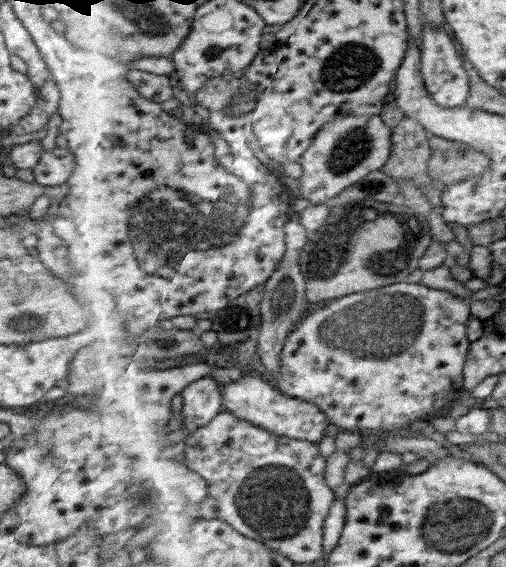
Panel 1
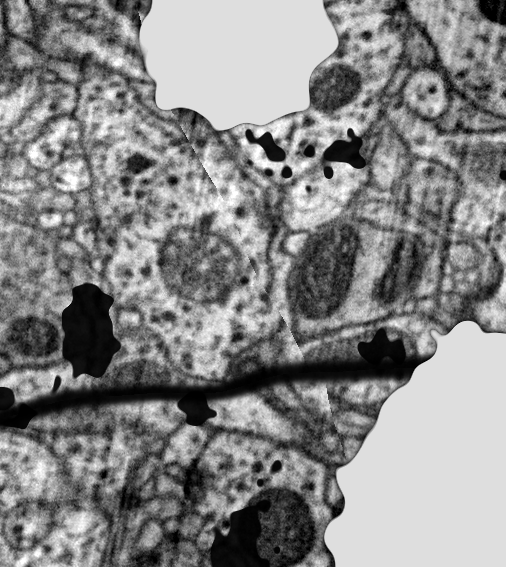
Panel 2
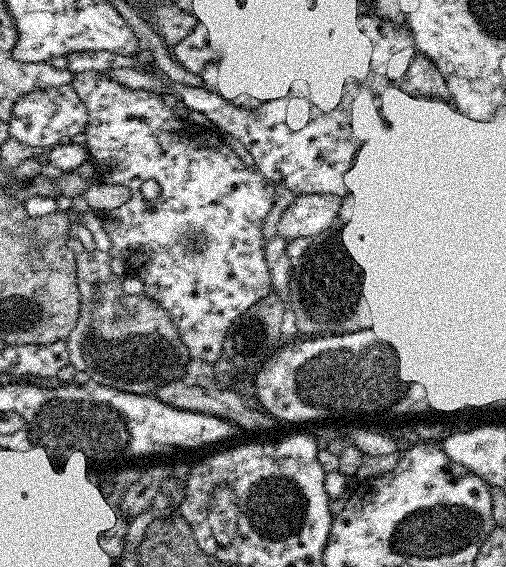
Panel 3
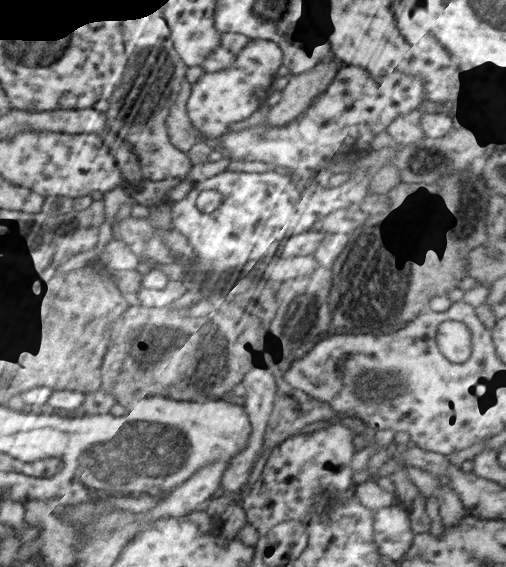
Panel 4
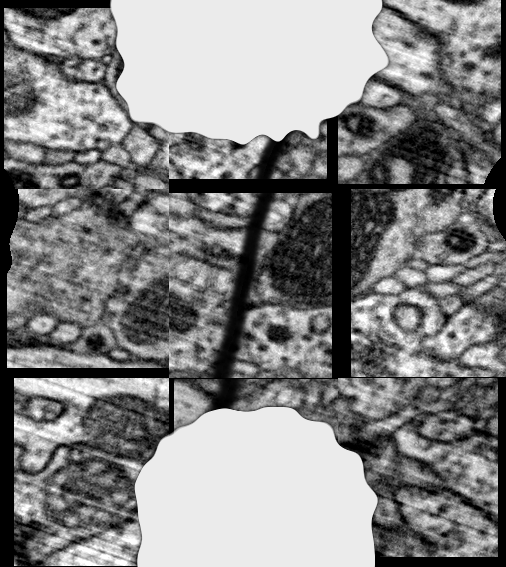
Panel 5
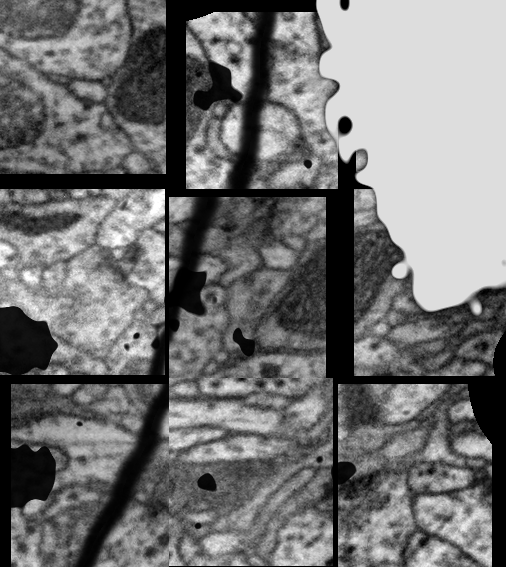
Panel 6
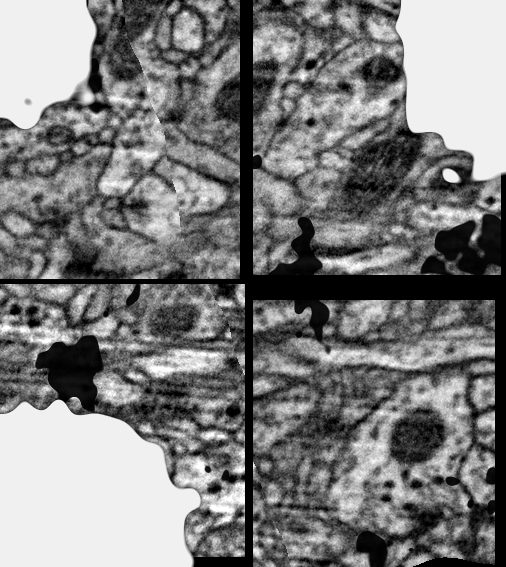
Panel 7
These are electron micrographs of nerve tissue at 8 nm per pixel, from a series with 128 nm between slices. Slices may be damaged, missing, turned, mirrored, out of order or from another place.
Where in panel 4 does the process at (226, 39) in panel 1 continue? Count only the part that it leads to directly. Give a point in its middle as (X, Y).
(220, 98)

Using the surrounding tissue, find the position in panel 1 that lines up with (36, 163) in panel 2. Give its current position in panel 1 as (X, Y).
(20, 159)

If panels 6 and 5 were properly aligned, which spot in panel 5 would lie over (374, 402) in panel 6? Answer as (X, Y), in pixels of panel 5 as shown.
(395, 354)

